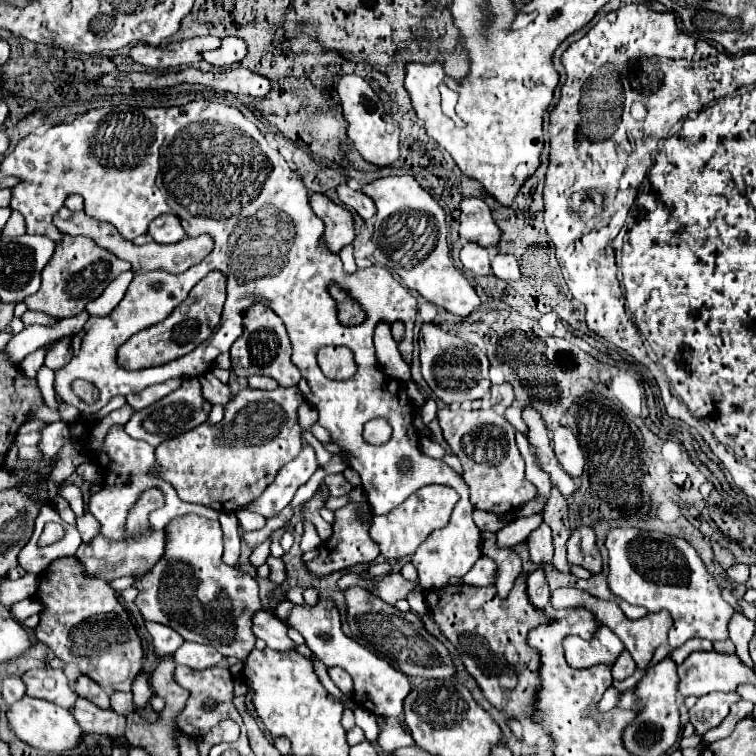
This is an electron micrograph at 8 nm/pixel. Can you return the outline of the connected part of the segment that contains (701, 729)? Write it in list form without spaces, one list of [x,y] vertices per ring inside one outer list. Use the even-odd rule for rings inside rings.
[[[711,692],[707,696],[701,696],[693,708],[689,708],[689,720],[695,726],[699,734],[705,734],[707,730],[721,724],[721,720],[727,716],[729,706],[733,702],[741,700],[739,694],[723,694],[723,692]]]

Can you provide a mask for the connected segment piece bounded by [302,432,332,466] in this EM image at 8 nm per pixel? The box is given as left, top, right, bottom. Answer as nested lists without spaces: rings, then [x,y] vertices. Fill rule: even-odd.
[[[302,432],[303,438],[315,449],[320,466],[327,464],[332,454],[326,451],[323,445],[311,434],[311,432]]]

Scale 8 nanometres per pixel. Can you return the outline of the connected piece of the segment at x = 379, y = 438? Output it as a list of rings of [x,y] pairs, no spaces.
[[[373,418],[365,424],[363,438],[369,444],[385,444],[391,438],[391,426],[385,418]]]

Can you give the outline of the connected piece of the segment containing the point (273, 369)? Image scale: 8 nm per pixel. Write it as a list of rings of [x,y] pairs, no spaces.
[[[251,304],[243,314],[243,334],[231,346],[231,364],[237,376],[249,378],[253,374],[269,376],[279,382],[279,386],[295,386],[301,380],[299,368],[291,362],[291,342],[281,318],[263,304]]]

